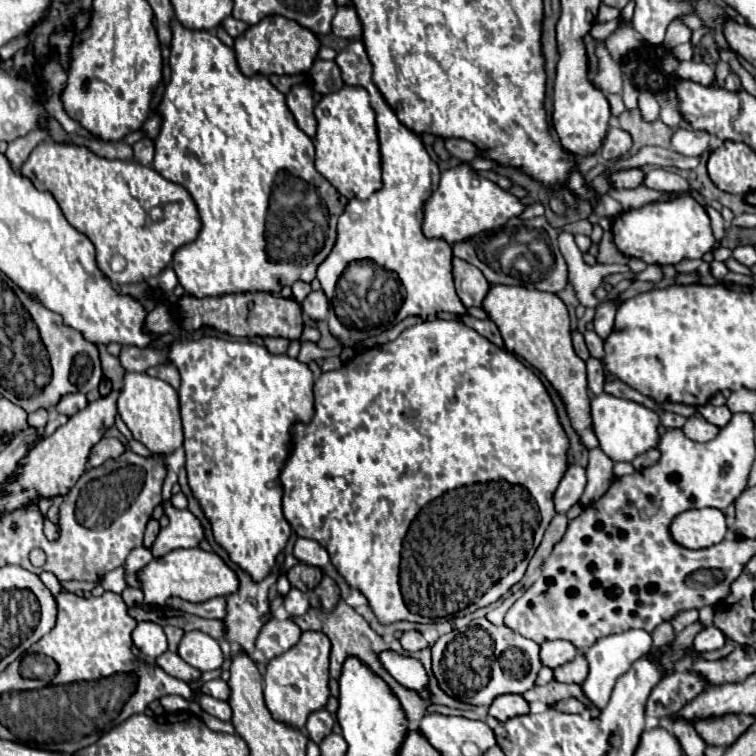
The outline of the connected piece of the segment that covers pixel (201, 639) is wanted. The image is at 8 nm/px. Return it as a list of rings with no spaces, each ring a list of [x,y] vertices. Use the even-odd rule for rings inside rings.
[[[188,631],[184,633],[180,647],[178,647],[178,655],[192,667],[204,671],[214,671],[220,669],[224,657],[220,651],[220,645],[216,639],[212,639],[208,633],[204,631]]]

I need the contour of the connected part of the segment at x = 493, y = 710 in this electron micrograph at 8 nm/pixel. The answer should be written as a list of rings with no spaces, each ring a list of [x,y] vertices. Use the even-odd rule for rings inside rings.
[[[500,695],[492,701],[488,713],[500,721],[528,713],[528,703],[522,695]]]

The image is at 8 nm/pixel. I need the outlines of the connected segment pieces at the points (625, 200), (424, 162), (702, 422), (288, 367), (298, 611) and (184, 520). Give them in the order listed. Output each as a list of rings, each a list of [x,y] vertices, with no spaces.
[[[644,185],[636,187],[636,189],[628,189],[628,191],[620,191],[620,189],[612,189],[608,191],[610,197],[614,197],[616,201],[622,203],[624,209],[632,209],[632,207],[642,207],[644,203],[650,203],[652,199],[666,199],[668,195],[660,193],[660,191],[652,191],[652,189],[644,189]]]
[[[350,41],[346,45],[346,49],[342,49],[336,55],[334,61],[342,71],[342,79],[344,79],[346,85],[360,85],[370,93],[370,103],[372,103],[372,109],[376,111],[376,127],[378,127],[378,141],[380,141],[380,155],[382,155],[382,187],[376,193],[372,193],[366,201],[348,203],[344,213],[340,215],[336,243],[334,243],[330,255],[320,263],[318,273],[316,273],[318,281],[322,283],[322,291],[332,301],[336,294],[340,271],[344,271],[344,267],[352,259],[367,259],[381,267],[388,267],[388,271],[398,273],[398,279],[404,285],[404,303],[402,303],[400,311],[396,313],[393,324],[397,324],[409,316],[419,316],[423,320],[433,320],[440,311],[464,315],[466,307],[460,303],[460,299],[456,299],[456,291],[452,287],[452,265],[450,265],[452,249],[442,239],[426,239],[424,233],[422,233],[422,227],[420,227],[420,223],[422,223],[420,207],[424,205],[424,199],[428,199],[428,195],[436,189],[436,183],[440,179],[440,169],[438,169],[436,161],[432,161],[432,157],[428,155],[422,137],[416,135],[414,131],[410,131],[406,125],[402,125],[398,121],[398,117],[394,115],[394,111],[390,109],[390,105],[384,101],[382,93],[378,91],[376,83],[372,81],[372,63],[366,55],[366,49],[364,49],[362,41]]]
[[[692,415],[688,421],[686,421],[686,425],[682,427],[682,431],[684,431],[684,435],[688,437],[688,439],[692,439],[692,441],[710,441],[710,439],[714,439],[716,435],[718,435],[718,427],[716,425],[712,425],[712,423],[708,423],[704,417],[700,417],[700,415]]]
[[[176,327],[176,331],[172,333],[174,341],[166,343],[164,351],[168,355],[168,361],[172,365],[176,365],[176,369],[180,371],[180,389],[178,389],[178,397],[180,397],[180,417],[182,417],[182,427],[184,427],[184,451],[186,451],[186,471],[188,471],[188,485],[192,489],[192,493],[196,495],[196,499],[200,501],[206,517],[212,521],[212,531],[216,541],[228,551],[230,559],[240,565],[244,571],[248,571],[252,575],[252,579],[260,581],[264,579],[276,561],[276,555],[286,547],[286,541],[292,533],[288,521],[282,515],[282,489],[280,485],[276,487],[268,487],[270,481],[276,481],[280,475],[280,469],[290,453],[292,441],[290,441],[290,427],[296,421],[308,423],[312,413],[314,413],[314,397],[312,397],[312,385],[314,385],[314,377],[312,371],[308,369],[306,363],[300,363],[298,359],[290,359],[288,355],[274,355],[270,353],[264,345],[256,345],[250,341],[220,341],[218,337],[202,337],[200,341],[192,341],[190,333],[184,327]]]
[[[290,589],[290,593],[284,597],[284,607],[286,607],[286,611],[290,613],[290,615],[304,615],[306,611],[308,611],[308,607],[310,607],[310,603],[308,603],[308,597],[306,597],[306,593],[302,593],[300,589]]]
[[[170,501],[162,503],[164,507],[164,515],[170,519],[168,527],[160,529],[154,545],[152,545],[152,555],[154,557],[162,557],[174,549],[180,547],[198,547],[200,541],[204,539],[204,527],[198,521],[198,517],[194,517],[188,509],[176,509]]]

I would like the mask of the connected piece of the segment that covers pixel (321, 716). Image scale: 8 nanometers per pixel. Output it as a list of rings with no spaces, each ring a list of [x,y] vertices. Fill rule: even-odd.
[[[326,709],[314,711],[314,713],[308,717],[308,723],[306,723],[308,739],[314,741],[316,745],[320,745],[320,743],[324,741],[324,737],[332,733],[332,725],[334,725],[334,719],[332,719],[332,715],[330,715]]]

